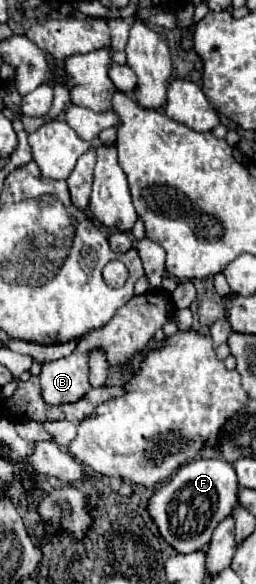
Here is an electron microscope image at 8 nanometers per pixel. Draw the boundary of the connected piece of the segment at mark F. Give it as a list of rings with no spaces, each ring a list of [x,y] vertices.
[[[218,457],[196,459],[180,467],[176,475],[150,497],[148,515],[154,519],[162,539],[178,553],[194,553],[210,541],[216,525],[232,513],[236,503],[238,479],[234,467]]]

